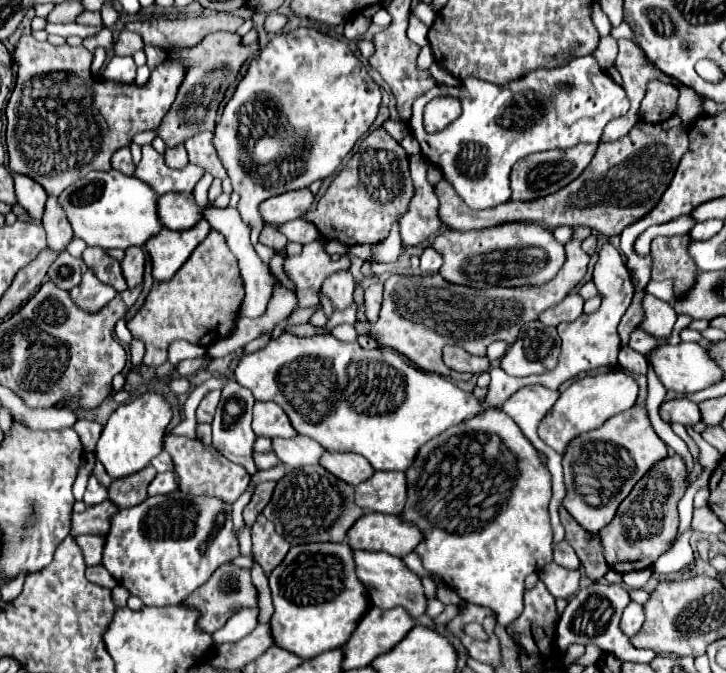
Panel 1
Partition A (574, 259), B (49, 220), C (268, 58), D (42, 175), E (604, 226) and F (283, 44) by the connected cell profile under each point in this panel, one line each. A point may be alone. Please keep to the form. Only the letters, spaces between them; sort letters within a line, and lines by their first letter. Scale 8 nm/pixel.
A
B
C F
D
E

